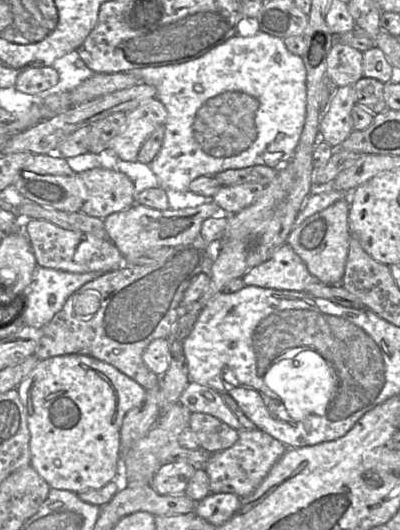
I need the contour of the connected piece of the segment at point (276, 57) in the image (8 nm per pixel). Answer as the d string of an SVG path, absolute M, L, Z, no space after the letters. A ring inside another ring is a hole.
M258 31L250 37L234 36L197 59L181 64L138 68L129 71L129 73L134 75L139 83L154 86L156 88L156 98L160 100L167 110L162 146L155 159L148 164L164 189L188 192L190 183L200 176L215 176L226 170L241 169L254 165L263 165L278 171L292 159L306 119L306 68L302 57L291 53L286 48L283 39L271 36L262 31Z

